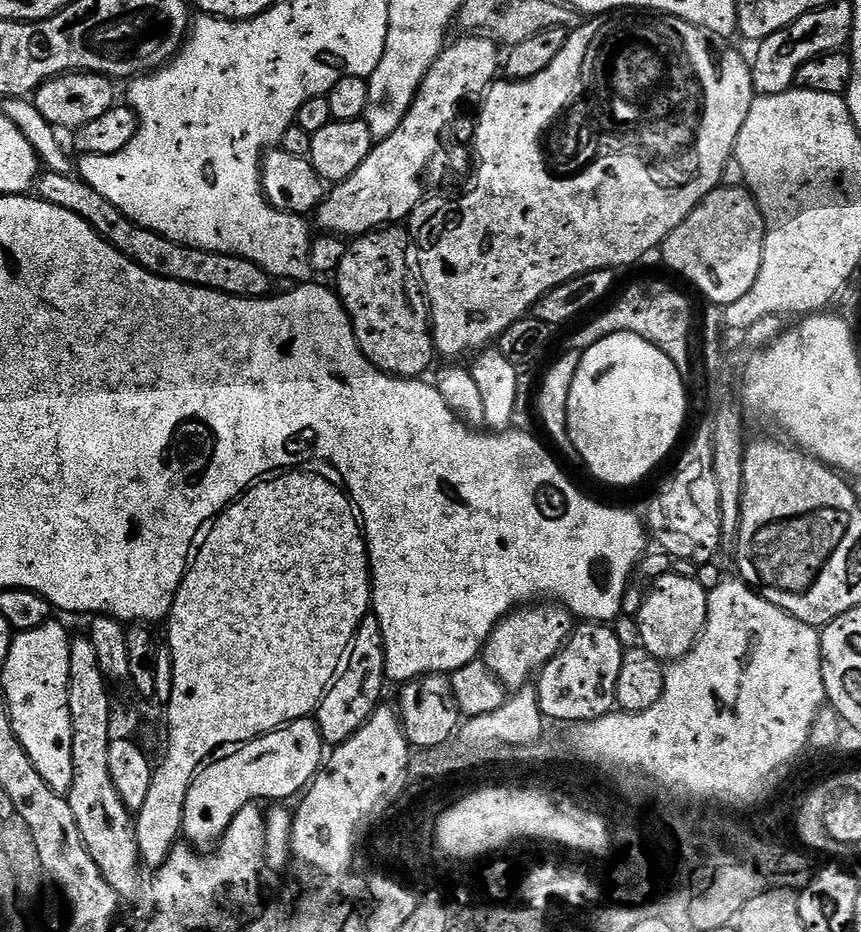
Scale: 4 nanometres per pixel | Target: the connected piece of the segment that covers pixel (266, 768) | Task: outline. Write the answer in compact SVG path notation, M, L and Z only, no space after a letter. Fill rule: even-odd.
M285 726L275 732L267 732L266 735L249 740L247 744L241 744L235 750L224 754L229 756L221 755L216 758L221 760L213 759L205 763L193 775L184 803L182 829L191 847L197 850L215 848L224 831L230 826L234 814L238 814L242 806L265 802L264 800L288 802L284 800L290 799L291 796L299 797L315 780L326 759L325 745L320 742L292 744L292 731L291 727Z

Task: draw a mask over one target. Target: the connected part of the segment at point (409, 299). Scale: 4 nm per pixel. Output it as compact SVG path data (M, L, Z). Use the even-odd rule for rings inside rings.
M385 226L355 237L344 249L342 266L338 266L334 274L334 288L341 305L348 311L348 322L356 335L356 347L363 350L365 358L380 371L388 373L389 377L420 378L425 375L424 371L428 367L433 367L434 345L430 331L428 298L414 275L413 265L412 268L408 265L410 236L402 229L400 226Z

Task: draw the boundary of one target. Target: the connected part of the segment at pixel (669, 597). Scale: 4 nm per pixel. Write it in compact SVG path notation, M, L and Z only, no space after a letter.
M673 570L651 581L652 589L647 590L641 602L641 612L634 620L640 631L639 643L661 662L680 660L696 645L696 639L708 621L709 589L699 583L695 575L679 576Z

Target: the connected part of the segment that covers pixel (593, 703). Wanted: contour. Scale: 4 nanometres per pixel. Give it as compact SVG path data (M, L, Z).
M580 622L564 644L564 648L549 664L544 665L538 673L537 698L540 709L549 721L570 722L580 720L587 722L608 715L616 708L616 687L618 686L618 670L622 670L622 658L625 645L620 645L620 636L604 622Z

